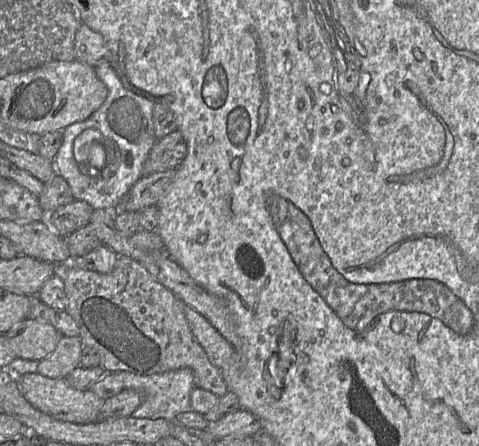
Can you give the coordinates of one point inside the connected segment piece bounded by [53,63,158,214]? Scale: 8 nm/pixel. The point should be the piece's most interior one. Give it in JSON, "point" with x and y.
{"point":[101,158]}

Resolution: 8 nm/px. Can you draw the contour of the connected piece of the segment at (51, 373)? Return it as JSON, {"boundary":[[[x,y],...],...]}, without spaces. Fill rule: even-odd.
{"boundary":[[[61,336],[55,350],[40,360],[37,373],[49,378],[67,378],[79,366],[83,343],[80,337]]]}

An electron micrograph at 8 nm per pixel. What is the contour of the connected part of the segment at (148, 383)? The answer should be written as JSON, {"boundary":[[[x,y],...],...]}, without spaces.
{"boundary":[[[181,368],[150,375],[139,375],[126,371],[116,373],[119,380],[123,382],[124,388],[137,391],[142,396],[142,402],[133,411],[132,417],[174,421],[180,413],[192,411],[190,397],[196,384],[191,369]]]}

